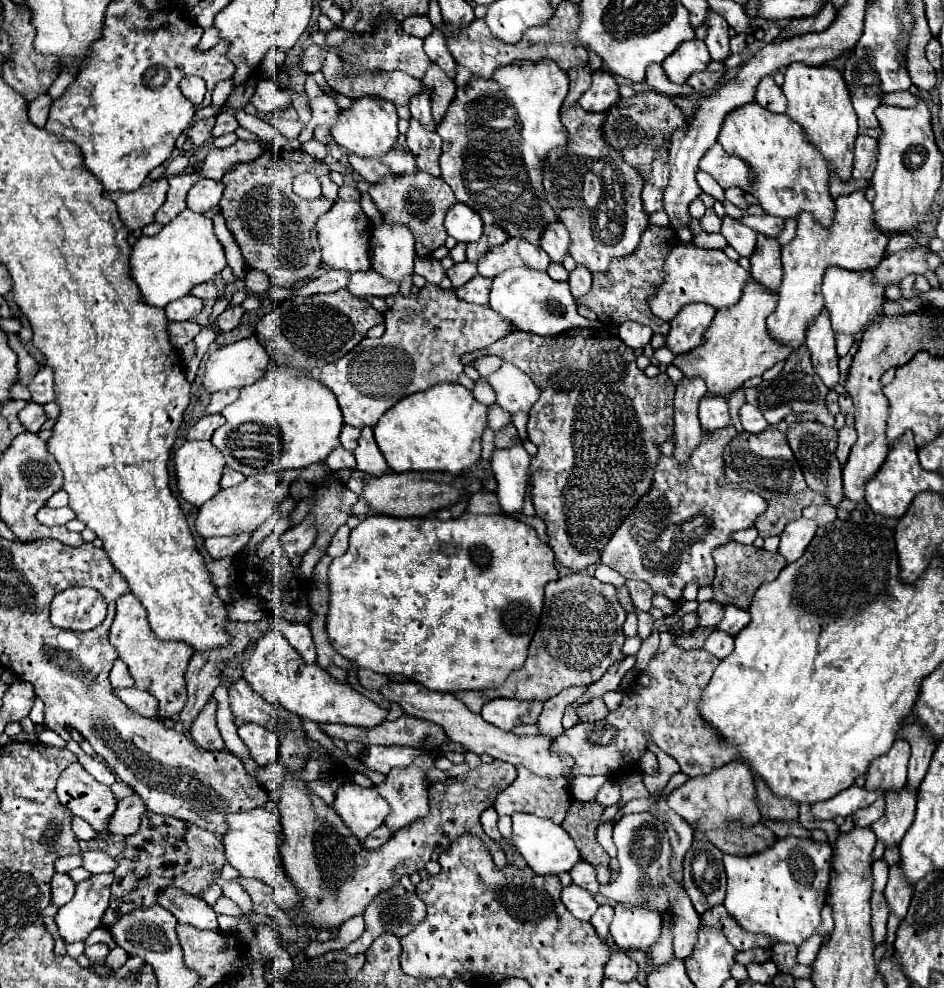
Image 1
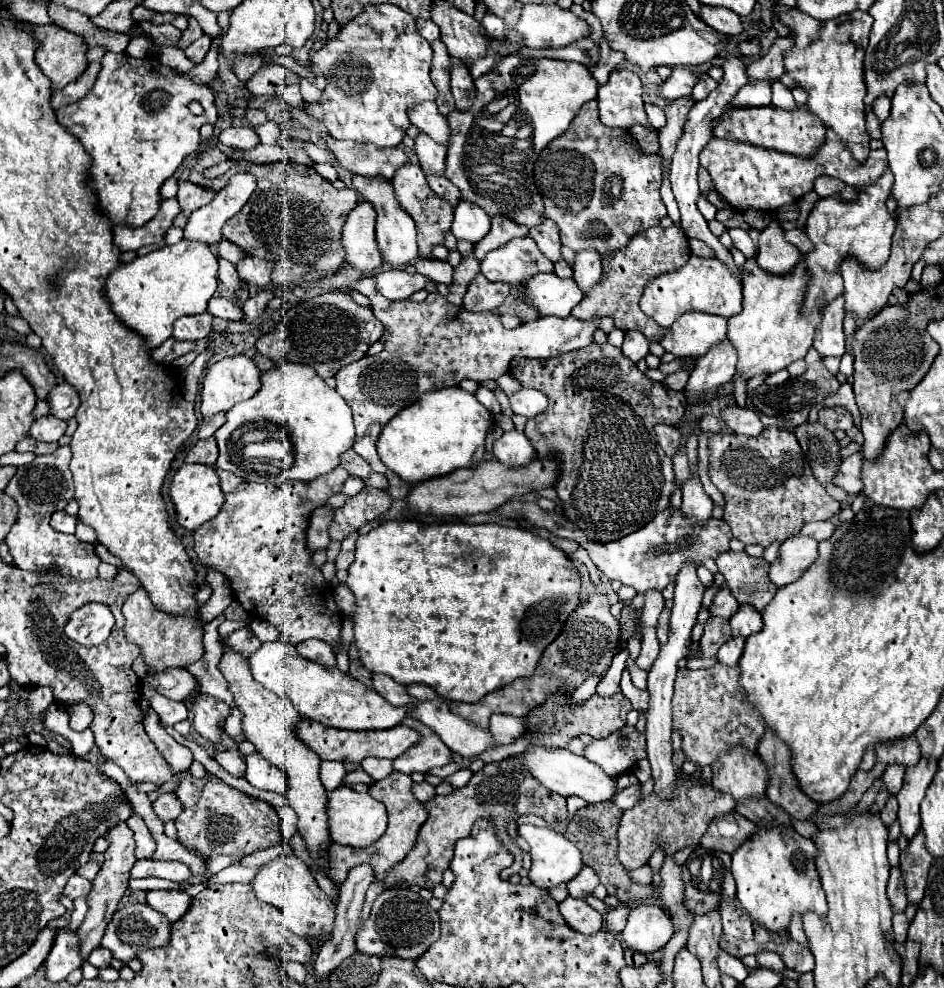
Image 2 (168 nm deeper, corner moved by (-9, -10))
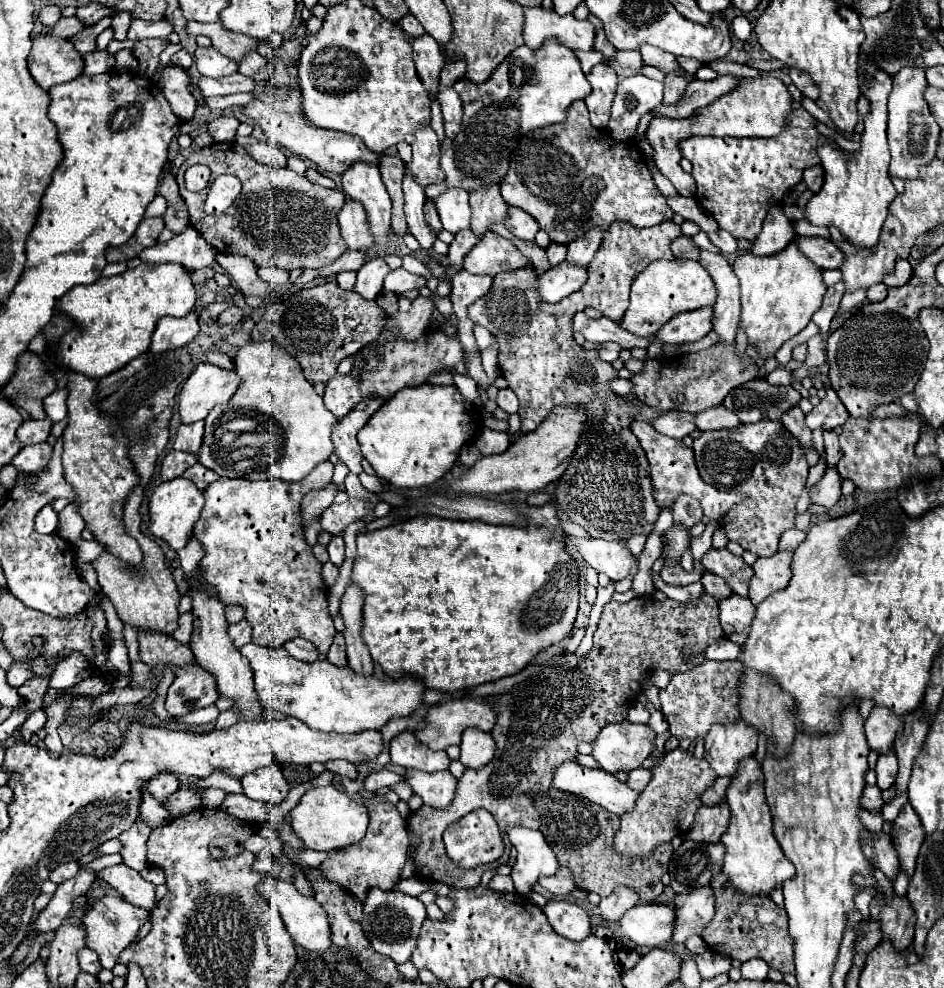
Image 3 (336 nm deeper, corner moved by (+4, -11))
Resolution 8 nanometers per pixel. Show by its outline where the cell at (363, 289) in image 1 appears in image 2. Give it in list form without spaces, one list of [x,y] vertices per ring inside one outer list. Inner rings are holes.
[[[386,270],[376,274],[376,288],[388,300],[406,300],[414,292],[422,290],[428,278],[422,274],[408,274],[404,270]]]

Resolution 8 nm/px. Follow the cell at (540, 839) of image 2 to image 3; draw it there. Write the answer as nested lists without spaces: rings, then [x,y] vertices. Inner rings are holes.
[[[511,827],[507,835],[517,849],[517,863],[511,871],[515,891],[521,895],[529,895],[541,875],[553,875],[559,871],[557,857],[553,855],[553,849],[547,845],[541,831]]]

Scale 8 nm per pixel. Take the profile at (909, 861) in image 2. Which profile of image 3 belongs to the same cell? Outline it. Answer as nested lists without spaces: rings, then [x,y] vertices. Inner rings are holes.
[[[909,803],[903,805],[899,817],[893,821],[891,839],[893,839],[895,851],[899,855],[901,871],[907,877],[911,877],[915,871],[915,861],[917,861],[921,843],[925,839],[925,833],[923,833],[923,827],[921,827],[917,813],[913,811],[913,807]]]

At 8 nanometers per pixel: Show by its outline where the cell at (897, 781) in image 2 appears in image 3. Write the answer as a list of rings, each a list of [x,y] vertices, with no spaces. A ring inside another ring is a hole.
[[[893,751],[887,753],[887,755],[879,755],[875,773],[877,773],[877,787],[879,789],[889,789],[895,783],[895,777],[897,777],[897,759],[895,759]]]

